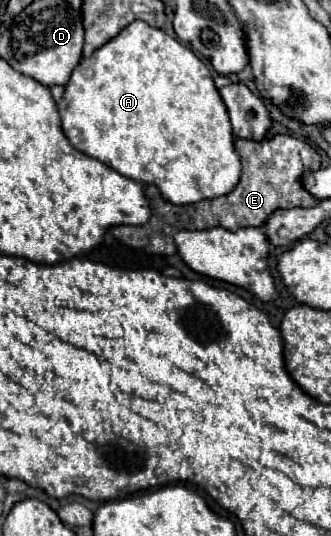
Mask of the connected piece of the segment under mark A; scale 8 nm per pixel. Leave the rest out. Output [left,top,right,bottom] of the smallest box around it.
[58,21,242,205]

